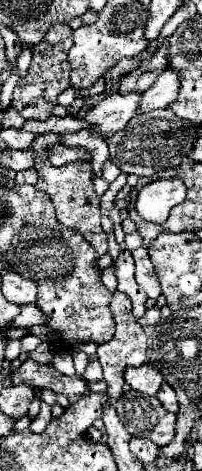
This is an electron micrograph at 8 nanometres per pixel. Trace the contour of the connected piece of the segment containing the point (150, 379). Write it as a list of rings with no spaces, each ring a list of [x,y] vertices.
[[[143,364],[139,368],[129,366],[123,374],[125,382],[137,390],[137,392],[145,392],[149,396],[155,396],[159,392],[159,386],[163,382],[163,374],[153,366],[153,364]]]

